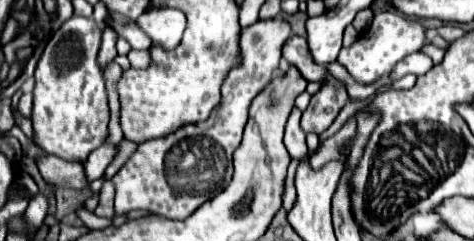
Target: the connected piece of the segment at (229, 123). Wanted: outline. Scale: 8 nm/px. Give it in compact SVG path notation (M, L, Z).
M285 20L255 22L243 30L239 40L241 60L223 80L221 104L209 114L207 120L187 124L165 138L147 140L137 146L133 158L129 158L113 176L113 184L117 188L115 214L149 210L165 218L185 220L205 200L211 200L227 186L233 174L231 156L241 144L249 104L269 84L275 68L279 66L281 48L287 36L289 24Z

